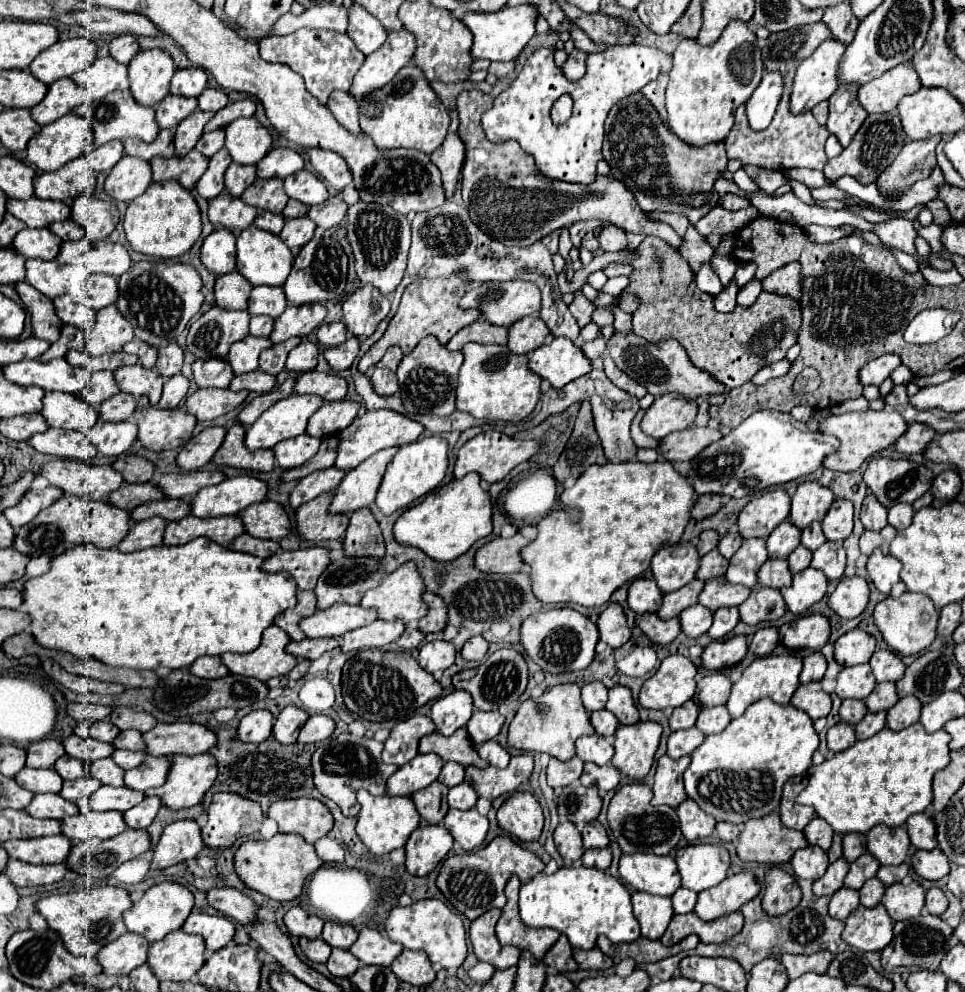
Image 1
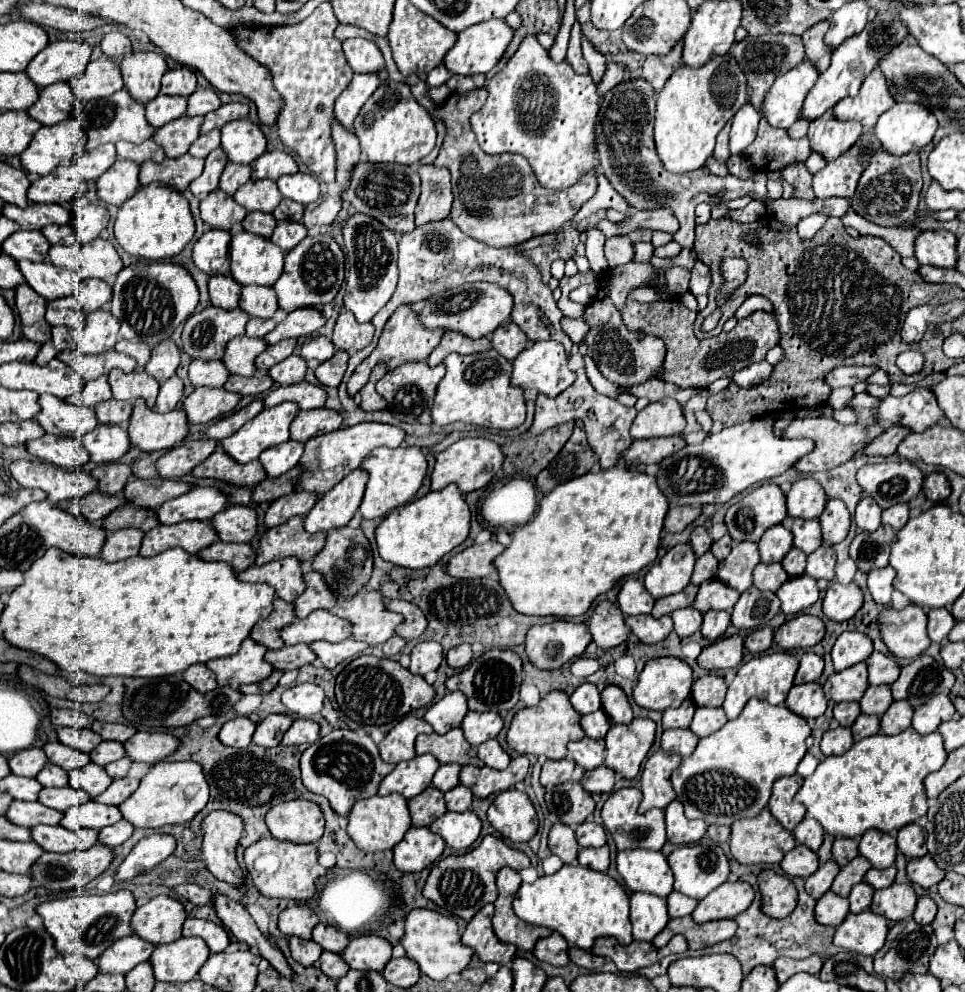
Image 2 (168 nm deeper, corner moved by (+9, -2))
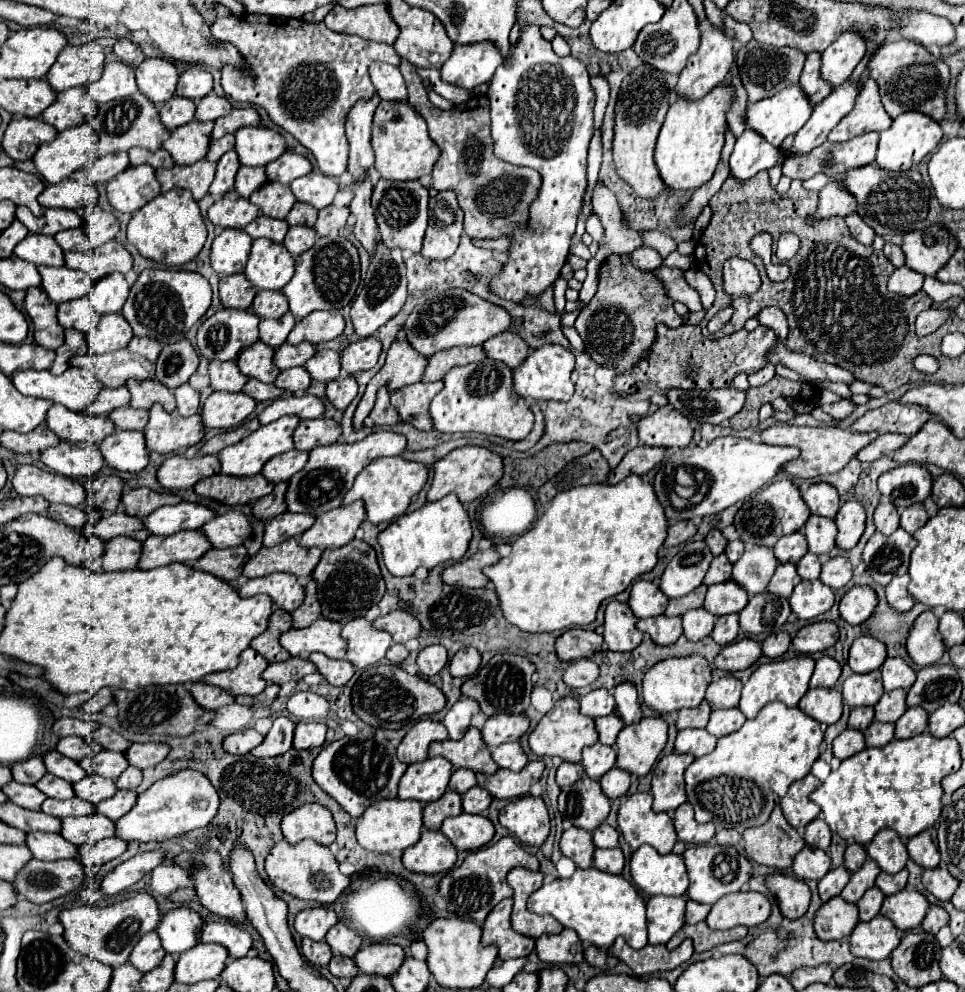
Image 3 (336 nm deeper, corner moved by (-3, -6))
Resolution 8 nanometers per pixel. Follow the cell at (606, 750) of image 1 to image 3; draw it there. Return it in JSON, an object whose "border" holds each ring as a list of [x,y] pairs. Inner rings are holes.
{"border":[[[596,742],[582,750],[582,766],[590,778],[604,776],[616,764],[616,750],[612,746],[604,746]]]}

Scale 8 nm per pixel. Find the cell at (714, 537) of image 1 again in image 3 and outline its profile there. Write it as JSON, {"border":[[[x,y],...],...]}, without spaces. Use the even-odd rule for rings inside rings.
{"border":[[[710,530],[710,532],[708,532],[708,536],[706,536],[706,544],[708,544],[710,552],[712,552],[714,556],[718,556],[718,554],[722,554],[722,552],[724,552],[724,548],[726,548],[728,540],[722,536],[722,532],[720,532],[720,530]]]}

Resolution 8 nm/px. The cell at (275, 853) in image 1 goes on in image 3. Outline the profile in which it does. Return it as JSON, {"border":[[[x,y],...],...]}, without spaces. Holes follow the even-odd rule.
{"border":[[[286,840],[278,842],[266,858],[266,872],[270,882],[282,892],[288,892],[302,900],[316,900],[326,906],[336,902],[338,896],[350,886],[350,878],[338,870],[338,862],[332,852],[314,840],[302,840],[294,846],[290,846]]]}

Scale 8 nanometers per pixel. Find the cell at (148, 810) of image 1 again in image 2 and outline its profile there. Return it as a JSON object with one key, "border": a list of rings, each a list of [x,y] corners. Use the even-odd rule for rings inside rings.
{"border":[[[122,818],[118,824],[112,824],[108,828],[102,828],[98,836],[100,836],[100,842],[102,844],[114,848],[114,846],[120,846],[122,842],[126,842],[132,836],[132,832],[134,832],[132,824],[128,824],[128,820]]]}

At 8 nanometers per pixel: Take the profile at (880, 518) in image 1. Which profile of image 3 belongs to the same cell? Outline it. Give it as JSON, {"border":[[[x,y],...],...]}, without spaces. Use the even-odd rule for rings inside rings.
{"border":[[[882,500],[874,512],[876,530],[882,534],[892,534],[900,526],[900,516],[896,506],[890,500]]]}

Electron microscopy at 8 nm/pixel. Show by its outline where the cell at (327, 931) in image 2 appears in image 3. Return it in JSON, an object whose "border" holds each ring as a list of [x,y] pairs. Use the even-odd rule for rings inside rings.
{"border":[[[338,922],[334,928],[328,930],[326,942],[334,950],[334,954],[348,956],[348,958],[352,958],[362,946],[362,938],[354,930],[350,930],[344,922]]]}

